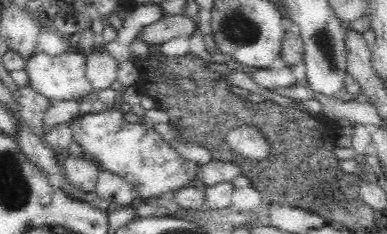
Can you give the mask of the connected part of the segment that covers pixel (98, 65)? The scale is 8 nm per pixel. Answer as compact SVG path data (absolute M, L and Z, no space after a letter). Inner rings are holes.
M107 50L85 51L86 77L90 80L94 91L105 90L116 81L116 59Z

